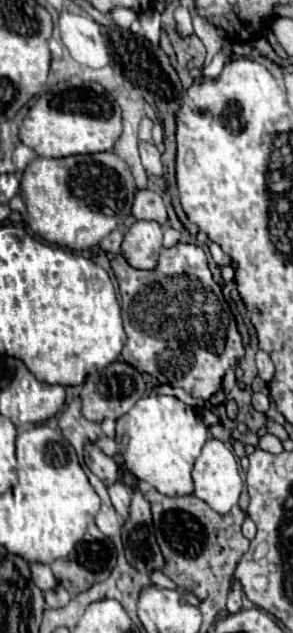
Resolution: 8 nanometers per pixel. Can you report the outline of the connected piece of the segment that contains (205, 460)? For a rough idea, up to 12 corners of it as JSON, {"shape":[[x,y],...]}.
{"shape":[[220,440],[194,462],[194,496],[226,514],[238,504],[242,478]]}

